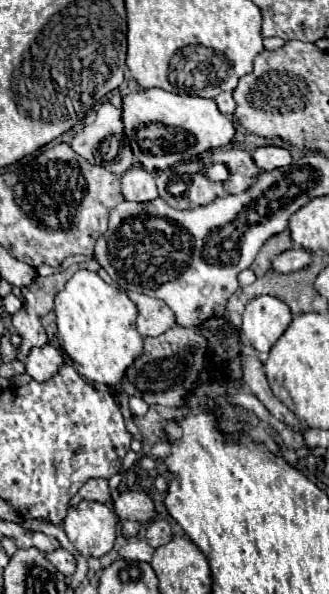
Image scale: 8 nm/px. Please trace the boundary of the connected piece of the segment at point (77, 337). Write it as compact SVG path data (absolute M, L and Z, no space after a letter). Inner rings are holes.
M77 271L55 297L59 345L73 359L81 377L91 383L117 387L125 371L143 351L143 337L135 329L137 307L121 289L107 285L93 271Z

